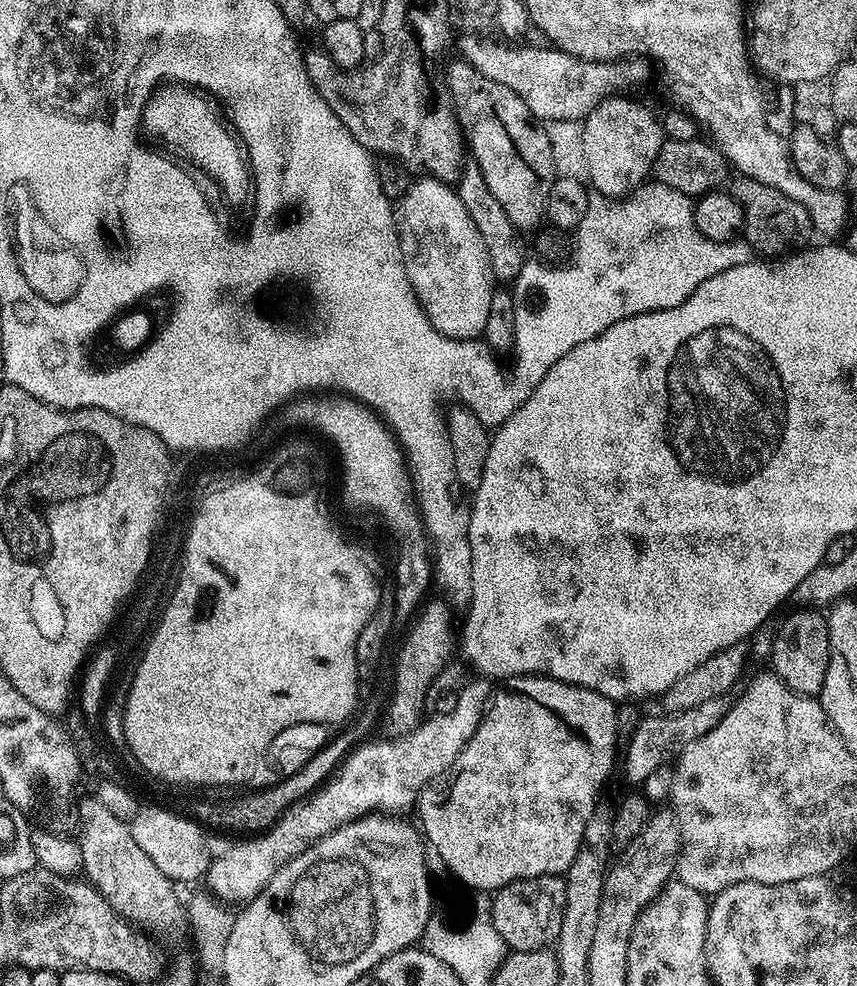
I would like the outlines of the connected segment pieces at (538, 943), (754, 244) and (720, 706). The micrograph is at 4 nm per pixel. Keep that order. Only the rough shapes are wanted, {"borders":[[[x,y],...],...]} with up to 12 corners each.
{"borders":[[[563,875],[497,888],[494,930],[513,952],[555,945]],[[737,175],[753,253],[780,258],[809,247],[810,214],[782,190]],[[729,692],[685,711],[645,715],[625,745],[642,784],[732,708]]]}

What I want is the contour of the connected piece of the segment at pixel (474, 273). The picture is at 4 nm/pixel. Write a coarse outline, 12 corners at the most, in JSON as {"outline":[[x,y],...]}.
{"outline":[[415,179],[400,253],[428,321],[479,339],[496,279],[451,185]]}

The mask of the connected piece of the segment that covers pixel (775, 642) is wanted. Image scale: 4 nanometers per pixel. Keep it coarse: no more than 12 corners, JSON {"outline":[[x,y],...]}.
{"outline":[[800,606],[772,636],[771,671],[819,697],[830,662],[823,611]]}

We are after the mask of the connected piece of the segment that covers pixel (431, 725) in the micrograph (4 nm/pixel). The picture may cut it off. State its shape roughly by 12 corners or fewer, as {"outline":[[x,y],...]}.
{"outline":[[493,685],[361,743],[263,834],[208,865],[253,900],[305,846],[370,812],[404,814],[470,742]]}

